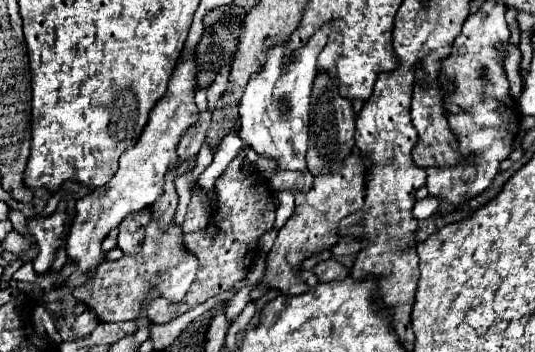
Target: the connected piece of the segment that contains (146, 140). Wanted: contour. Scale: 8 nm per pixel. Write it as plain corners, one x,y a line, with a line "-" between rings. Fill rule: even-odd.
193,60
181,62
175,68
175,72
167,84
167,92
161,100
157,100
153,112
149,112
149,120
147,120
137,144
121,154
119,170
115,172
113,180
109,180
109,184
105,184
101,188
95,188
91,194
83,196
81,200
77,200
77,218
69,232
67,254
71,260
75,260
79,264
79,268
63,282
67,288
81,286
89,278
89,274
95,270
95,266
105,258
105,254
101,252
101,240
113,228
117,228
117,224
129,212
151,206
163,194
163,180
165,180
165,172
169,168
167,164
171,164
177,158
177,144
179,144
181,136
187,132
189,126
193,126
199,120
197,106
193,102
195,72
197,72
197,64
193,64

